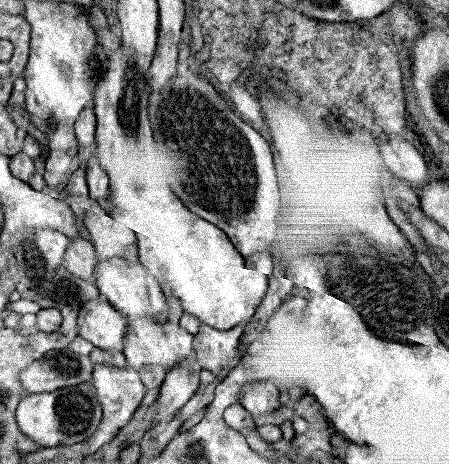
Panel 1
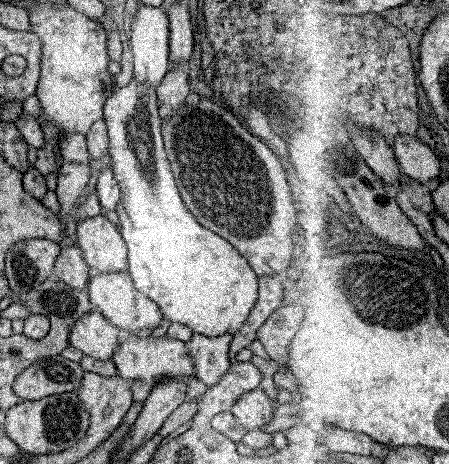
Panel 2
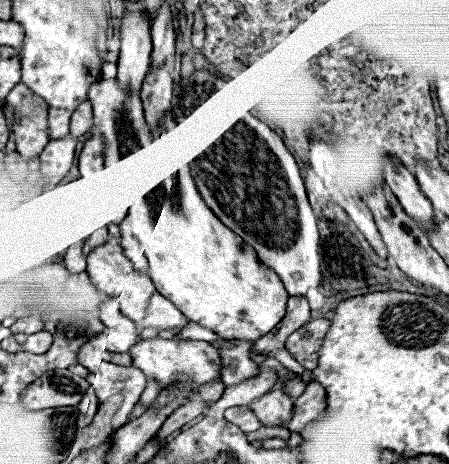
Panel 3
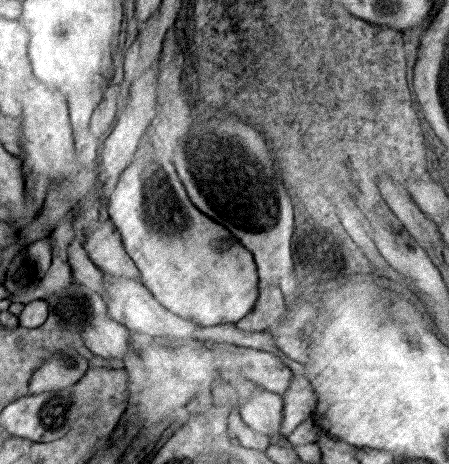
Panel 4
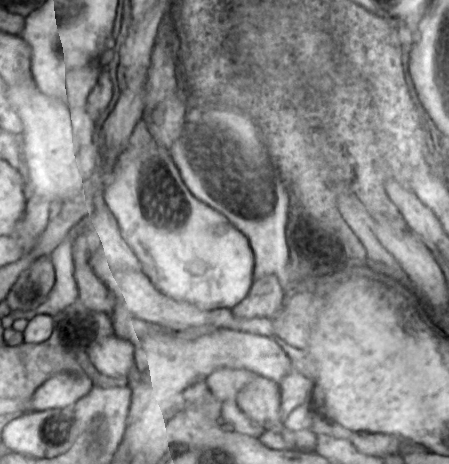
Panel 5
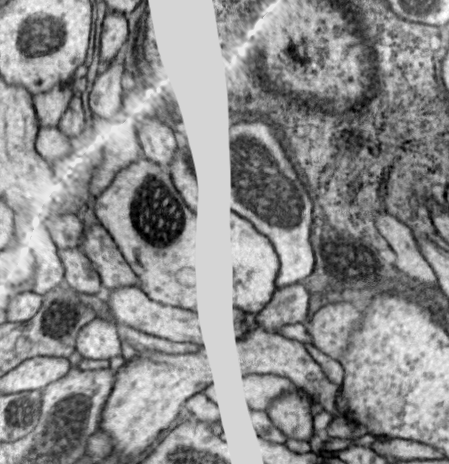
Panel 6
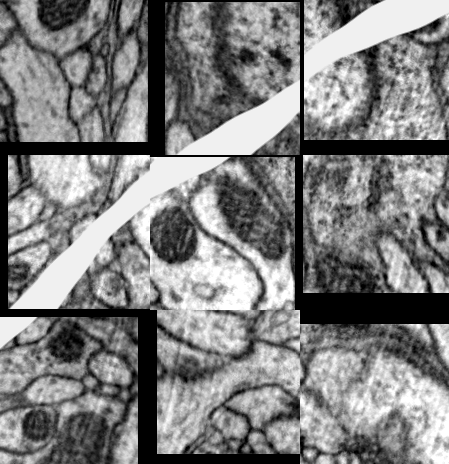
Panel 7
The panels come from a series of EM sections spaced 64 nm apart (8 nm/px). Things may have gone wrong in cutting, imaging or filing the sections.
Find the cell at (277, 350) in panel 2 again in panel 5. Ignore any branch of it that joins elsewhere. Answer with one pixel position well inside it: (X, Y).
(294, 324)

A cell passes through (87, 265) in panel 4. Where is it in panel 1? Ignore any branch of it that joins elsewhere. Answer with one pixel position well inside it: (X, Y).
(79, 258)

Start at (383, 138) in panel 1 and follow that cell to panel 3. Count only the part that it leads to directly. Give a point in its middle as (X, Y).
(435, 181)

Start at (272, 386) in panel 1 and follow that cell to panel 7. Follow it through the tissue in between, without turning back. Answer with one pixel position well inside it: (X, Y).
(289, 436)

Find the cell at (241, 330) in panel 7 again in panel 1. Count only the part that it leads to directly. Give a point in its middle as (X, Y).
(127, 283)

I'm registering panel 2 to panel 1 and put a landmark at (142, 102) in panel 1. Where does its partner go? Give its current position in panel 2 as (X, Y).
(153, 117)

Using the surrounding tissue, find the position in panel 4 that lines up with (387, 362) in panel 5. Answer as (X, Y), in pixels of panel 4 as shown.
(391, 377)

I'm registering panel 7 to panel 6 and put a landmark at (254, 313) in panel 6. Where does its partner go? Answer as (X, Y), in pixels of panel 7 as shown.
(248, 324)

